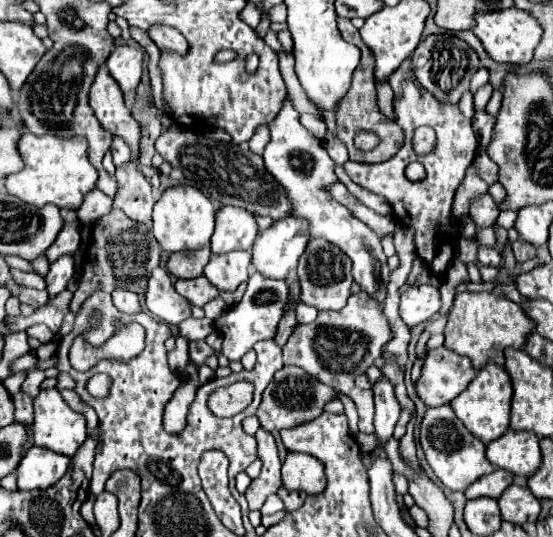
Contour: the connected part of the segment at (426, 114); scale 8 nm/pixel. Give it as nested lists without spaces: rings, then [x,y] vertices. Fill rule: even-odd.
[[[409,58],[401,64],[401,68],[397,68],[393,72],[393,76],[389,76],[389,84],[395,92],[393,110],[395,110],[397,124],[405,132],[405,144],[401,146],[401,150],[393,158],[389,158],[381,164],[363,164],[363,162],[351,162],[349,160],[345,164],[345,172],[359,186],[383,196],[393,208],[395,222],[415,230],[413,240],[415,240],[417,256],[423,258],[427,262],[427,266],[431,268],[431,272],[443,282],[445,272],[447,272],[447,264],[453,258],[453,236],[459,234],[459,226],[453,218],[453,196],[455,196],[455,190],[459,188],[459,184],[463,182],[469,164],[475,158],[477,136],[475,136],[475,130],[471,126],[471,120],[461,114],[457,104],[439,102],[435,96],[431,96],[429,90],[425,90],[415,80]],[[421,124],[431,126],[437,132],[437,138],[439,138],[439,146],[435,148],[435,152],[431,152],[427,156],[417,156],[411,148],[413,130]],[[409,162],[425,164],[425,168],[427,168],[425,180],[411,182],[411,180],[405,178],[405,166]],[[445,234],[449,234],[447,238],[451,238],[451,250],[441,250],[439,248],[441,238]]]

